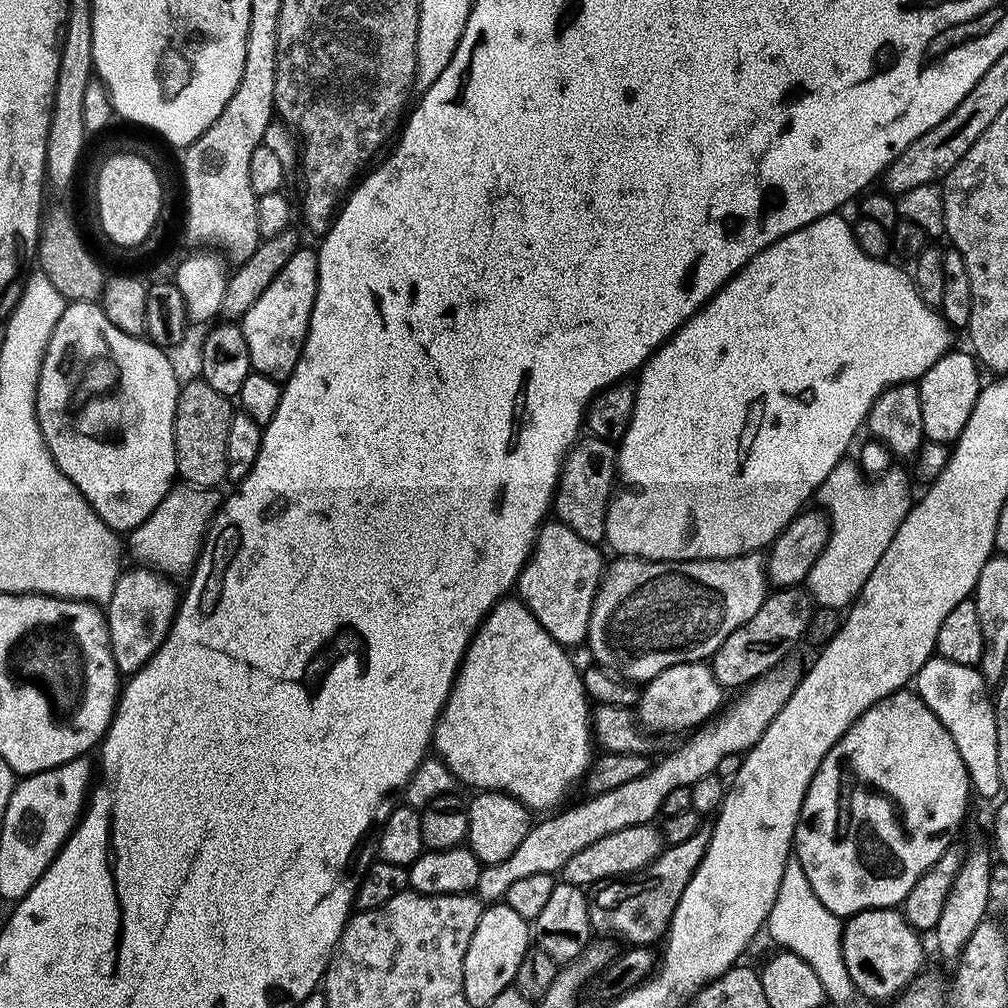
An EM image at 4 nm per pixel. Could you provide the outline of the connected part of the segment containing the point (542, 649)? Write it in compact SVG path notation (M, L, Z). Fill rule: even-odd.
M505 598L499 600L495 606L488 611L488 617L480 623L476 629L476 636L468 643L468 648L464 651L464 660L460 663L460 673L456 675L456 681L452 683L452 689L448 695L448 701L444 704L444 709L440 711L440 718L436 721L436 733L432 735L434 752L439 759L444 761L445 766L452 771L461 785L473 784L476 790L491 790L493 792L505 792L507 796L512 796L515 800L520 800L529 810L536 808L540 812L547 813L549 810L556 810L568 796L568 791L579 782L585 779L586 773L594 763L592 748L594 749L594 737L592 734L592 722L590 719L590 697L584 690L584 678L581 669L572 665L572 660L568 656L564 645L560 644L530 614L530 610L519 598Z

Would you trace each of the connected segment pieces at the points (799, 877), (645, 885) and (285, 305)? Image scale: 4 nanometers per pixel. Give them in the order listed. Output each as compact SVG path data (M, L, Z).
M789 862L782 876L778 898L768 915L766 932L772 935L774 943L780 944L776 946L798 954L812 967L814 974L818 974L818 982L822 982L825 997L836 1004L844 1004L854 996L852 979L844 965L840 945L841 931L841 917L822 906L799 862Z
M701 830L686 842L668 844L660 856L642 872L627 878L616 878L604 882L595 889L594 902L589 903L588 913L593 933L608 938L608 935L621 936L625 945L655 945L665 939L668 923L672 920L674 910L682 898L682 890L690 878L700 869L702 858L708 849L709 833Z
M304 246L297 247L290 262L282 266L274 282L262 290L262 298L251 304L242 318L252 371L266 374L277 382L283 382L291 376L298 358L304 352L304 340L308 337L308 323L316 301L317 286L316 252Z

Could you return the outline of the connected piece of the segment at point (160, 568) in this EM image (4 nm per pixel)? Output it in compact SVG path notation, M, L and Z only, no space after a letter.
M174 486L162 498L162 502L158 502L158 506L153 512L146 517L137 528L132 529L126 540L126 548L132 551L133 561L139 562L141 565L149 568L155 568L157 572L163 572L169 577L176 578L179 572L187 573L190 568L190 560L188 564L188 548L193 550L199 549L204 543L204 538L208 530L209 524L212 523L213 516L216 515L221 503L222 496L219 491L209 490L206 488L198 488L191 486Z

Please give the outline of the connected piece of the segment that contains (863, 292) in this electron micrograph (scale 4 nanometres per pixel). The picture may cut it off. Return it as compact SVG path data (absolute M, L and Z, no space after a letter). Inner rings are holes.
M816 220L813 224L807 224L805 228L800 228L797 232L792 232L789 236L783 236L780 240L775 240L768 248L763 248L759 254L750 261L737 276L732 277L699 312L695 312L691 318L672 335L669 340L657 348L655 354L649 358L648 363L639 369L638 377L640 381L634 384L636 394L636 405L630 426L626 430L624 439L618 444L618 480L624 483L624 492L617 491L613 495L608 506L608 517L606 518L606 540L612 543L612 548L620 556L638 556L642 560L727 560L730 556L744 556L747 552L760 552L767 549L775 540L776 536L787 526L796 516L797 512L805 507L808 499L813 499L814 493L824 479L834 470L834 466L845 459L848 447L852 444L852 439L856 436L856 431L862 428L867 421L868 412L872 408L873 402L880 397L881 392L889 385L896 386L901 382L916 382L924 375L938 358L949 351L948 344L949 325L942 322L941 317L931 308L927 308L922 302L922 298L916 293L915 283L904 272L899 272L889 261L884 258L868 256L856 244L855 235L848 234L845 240L835 240L828 236L824 240L824 220Z

